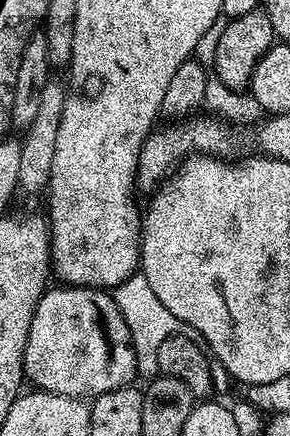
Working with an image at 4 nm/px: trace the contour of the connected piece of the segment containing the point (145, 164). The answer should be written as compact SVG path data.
M191 116L185 120L179 121L177 124L166 124L161 128L155 129L153 132L147 134L146 142L142 146L142 151L138 157L138 176L136 179L136 186L139 191L150 190L162 185L171 174L175 173L181 167L182 163L187 158L195 154L209 154L211 156L230 156L234 150L234 134L229 125L222 118L218 116L205 116L206 118L198 118L202 116Z

